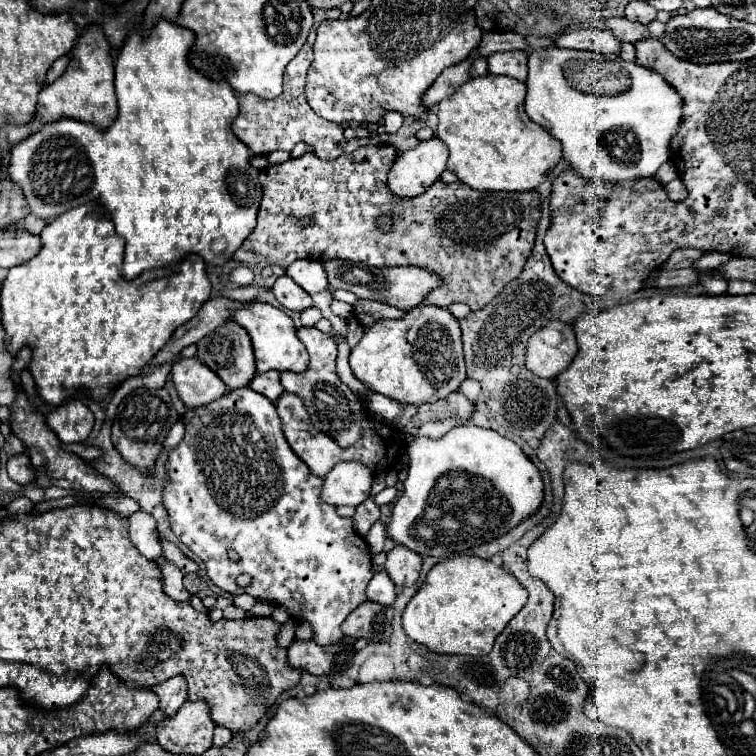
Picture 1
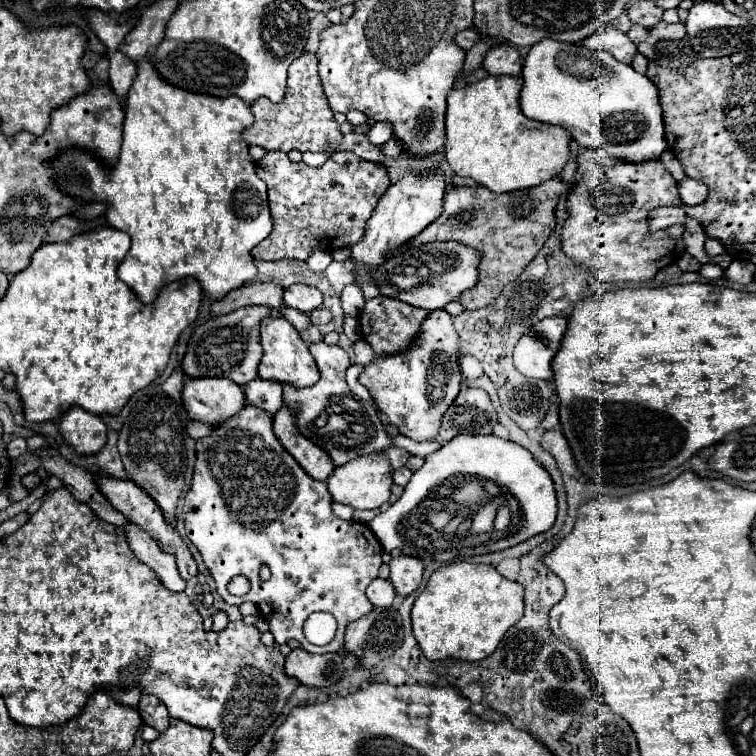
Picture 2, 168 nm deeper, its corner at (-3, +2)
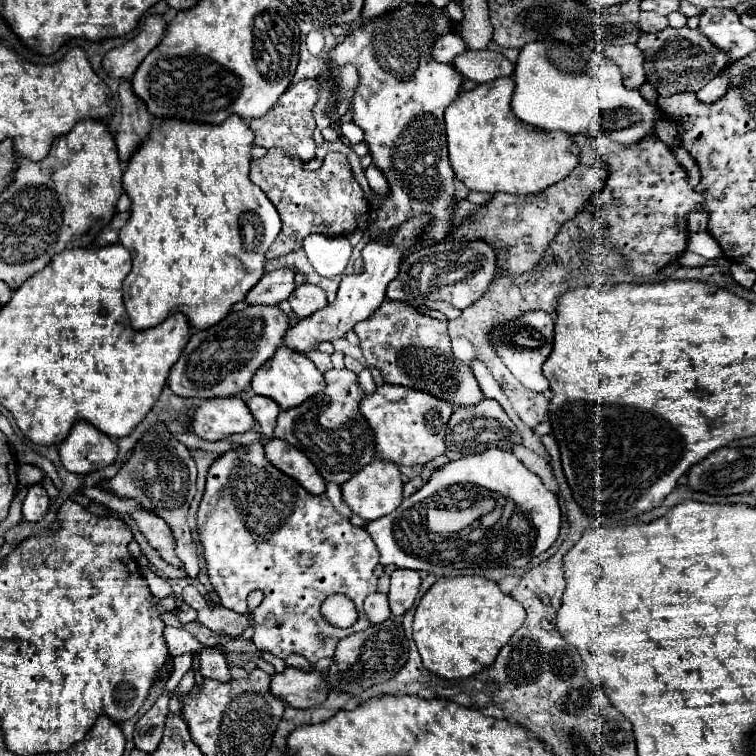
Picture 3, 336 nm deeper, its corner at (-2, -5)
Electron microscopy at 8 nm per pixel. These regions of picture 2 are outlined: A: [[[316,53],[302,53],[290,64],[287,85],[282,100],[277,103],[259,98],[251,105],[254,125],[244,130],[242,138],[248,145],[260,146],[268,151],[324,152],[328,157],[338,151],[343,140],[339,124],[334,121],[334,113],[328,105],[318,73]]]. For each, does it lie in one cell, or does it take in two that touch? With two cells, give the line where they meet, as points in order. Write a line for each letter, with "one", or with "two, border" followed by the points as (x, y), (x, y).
A: one

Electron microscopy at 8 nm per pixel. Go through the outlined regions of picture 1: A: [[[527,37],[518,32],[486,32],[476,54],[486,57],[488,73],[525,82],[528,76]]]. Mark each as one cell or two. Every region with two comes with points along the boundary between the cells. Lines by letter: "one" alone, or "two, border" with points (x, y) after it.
A: two, border (527, 53), (521, 49), (514, 49), (495, 51), (486, 57)

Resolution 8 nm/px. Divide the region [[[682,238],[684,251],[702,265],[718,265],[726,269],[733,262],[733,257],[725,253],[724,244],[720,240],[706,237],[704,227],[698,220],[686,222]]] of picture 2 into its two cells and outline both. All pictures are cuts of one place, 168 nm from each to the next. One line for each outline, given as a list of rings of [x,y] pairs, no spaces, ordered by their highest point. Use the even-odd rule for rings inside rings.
[[[688,220],[685,225],[685,232],[682,236],[684,251],[691,254],[702,265],[718,265],[723,269],[728,268],[733,262],[730,254],[718,255],[718,257],[710,257],[705,250],[705,240],[707,240],[704,227],[698,220]]]
[[[707,237],[707,240],[705,240],[705,250],[710,257],[718,257],[718,255],[725,255],[724,244],[722,244],[720,240],[716,240],[716,238]]]

